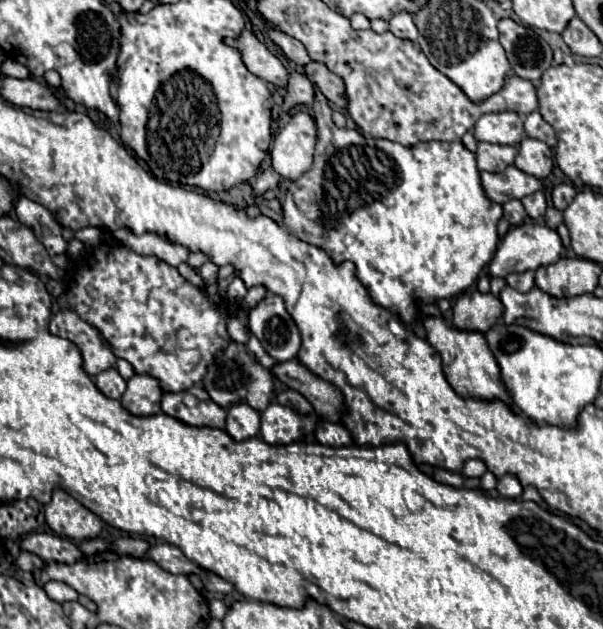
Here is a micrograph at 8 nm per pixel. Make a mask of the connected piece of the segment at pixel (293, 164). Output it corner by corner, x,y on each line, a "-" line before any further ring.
296,113
274,137
270,161
272,169
284,179
298,179
310,169
314,159
316,125
308,113

